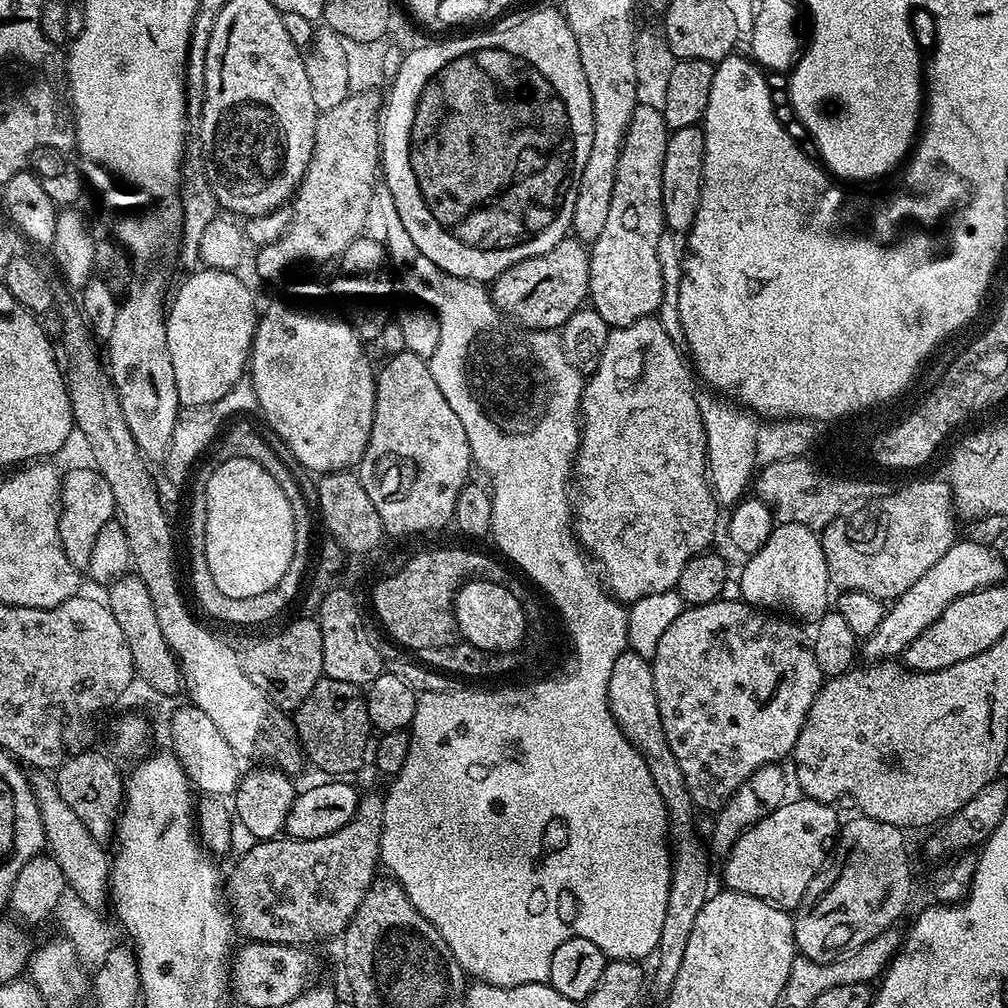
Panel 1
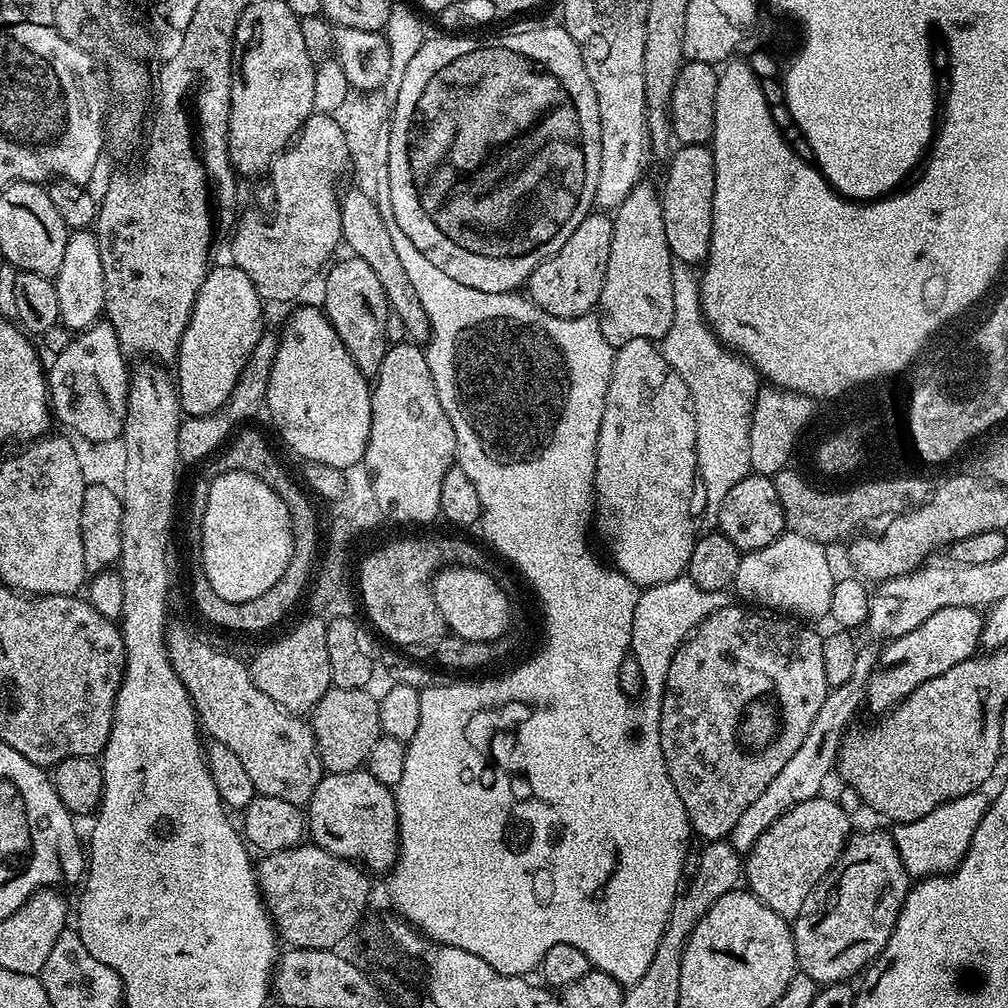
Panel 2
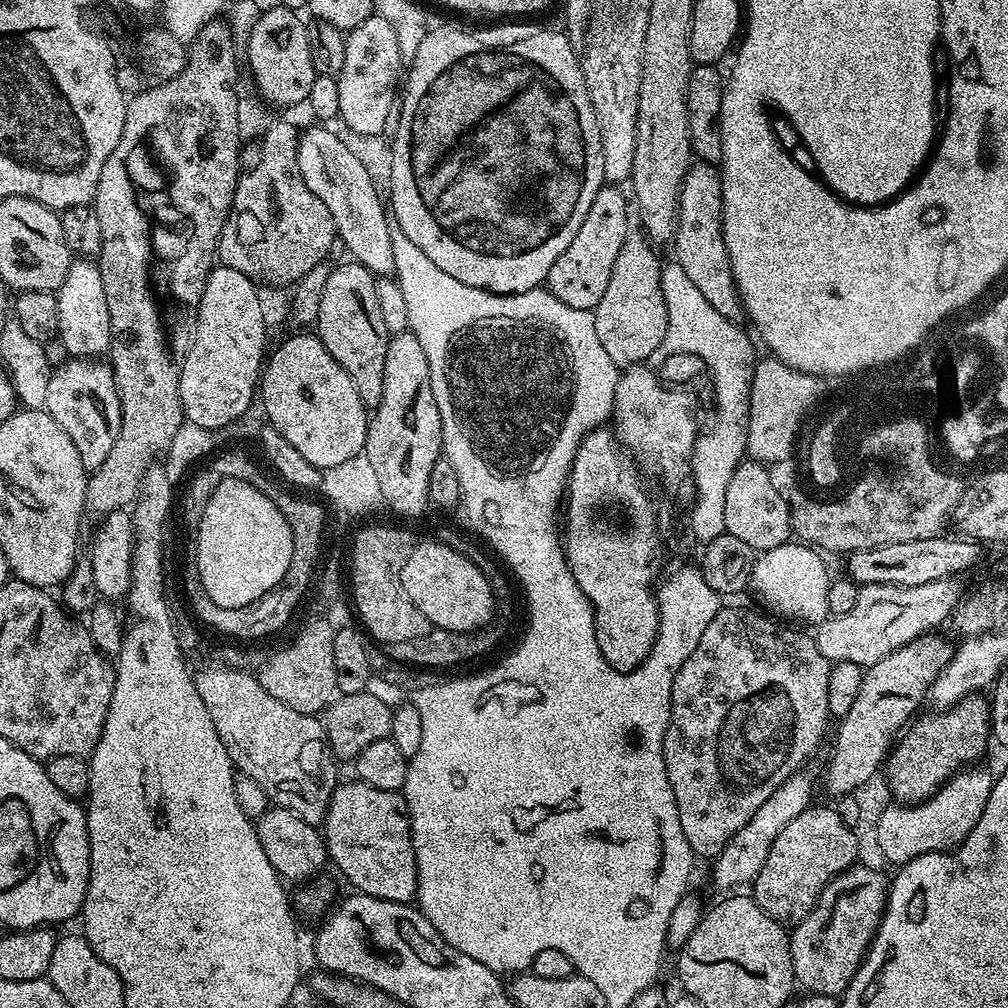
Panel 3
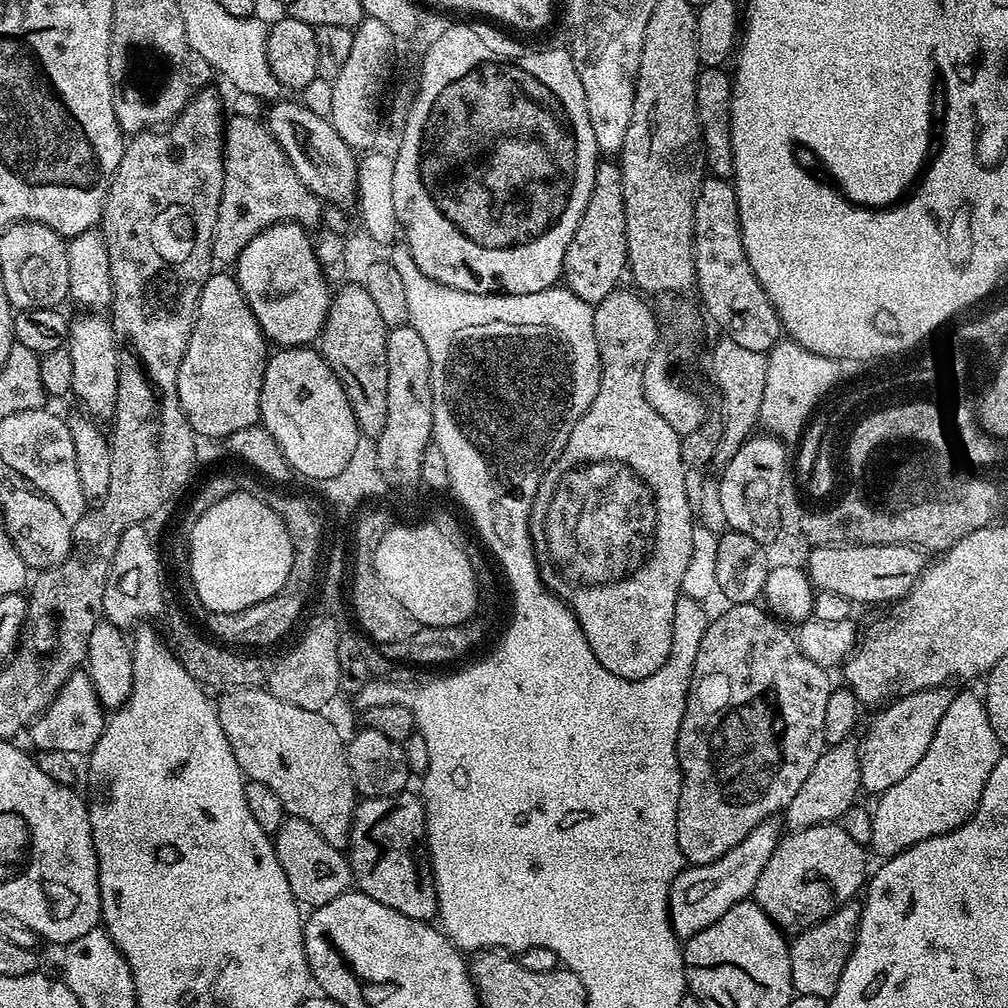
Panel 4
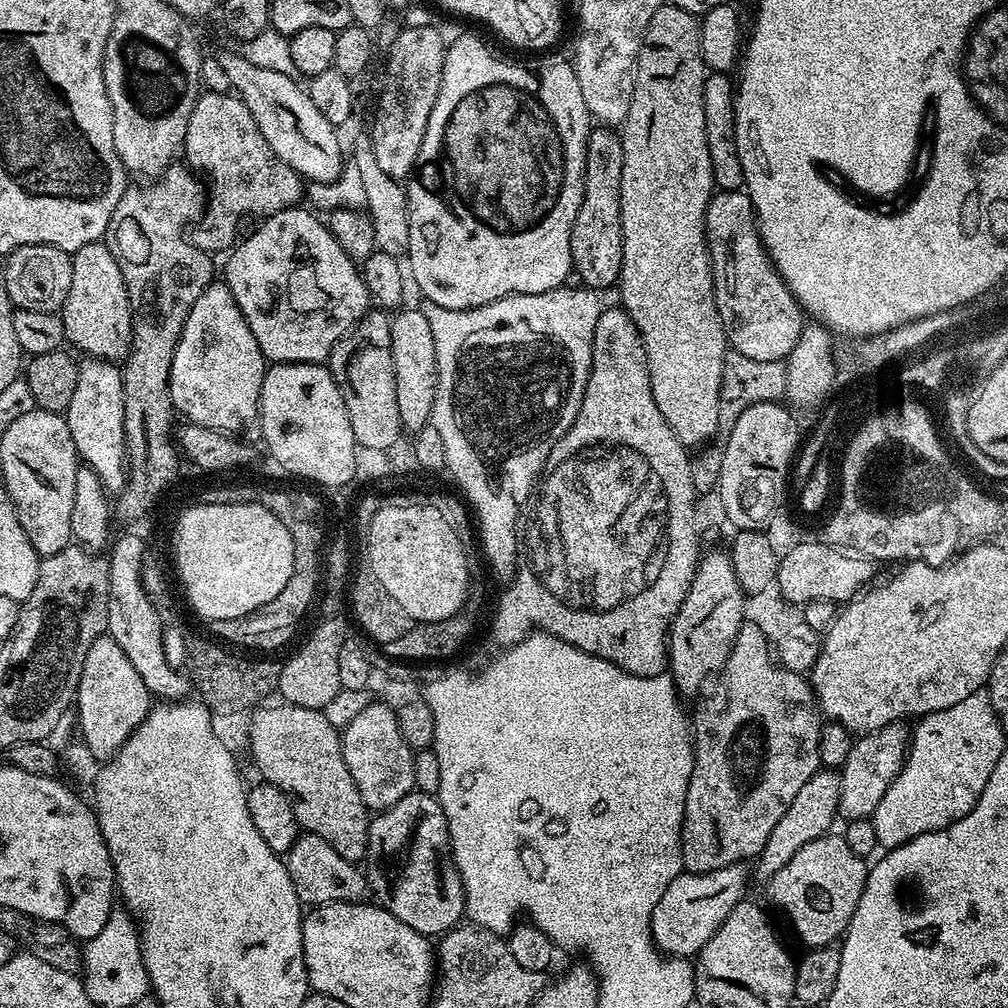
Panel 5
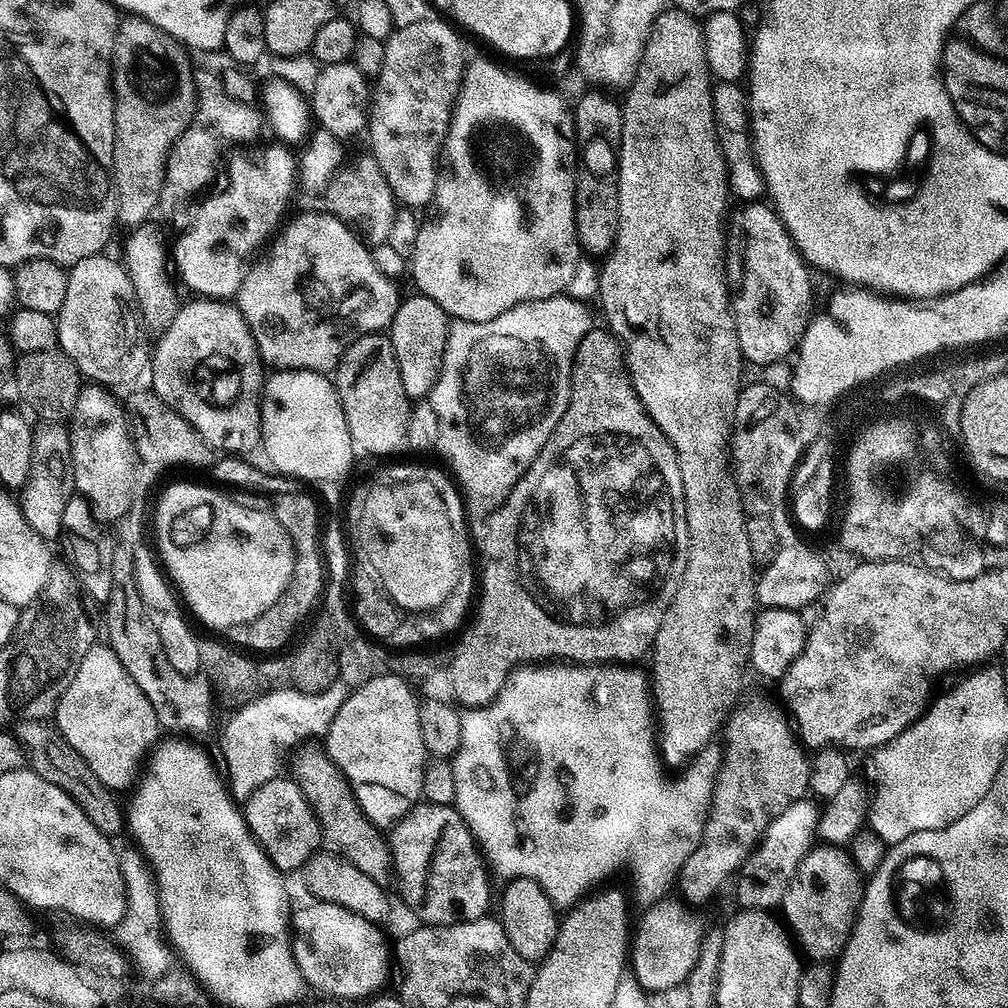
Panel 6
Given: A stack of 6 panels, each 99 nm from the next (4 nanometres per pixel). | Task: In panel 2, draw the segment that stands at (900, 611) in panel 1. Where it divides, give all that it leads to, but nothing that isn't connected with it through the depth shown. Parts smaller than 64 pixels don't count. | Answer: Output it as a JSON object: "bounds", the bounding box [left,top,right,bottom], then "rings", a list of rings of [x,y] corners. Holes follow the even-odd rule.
{"bounds":[728,647,877,853],"rings":[[[861,647],[856,654],[854,674],[850,674],[850,682],[844,682],[838,688],[829,689],[826,701],[822,702],[822,707],[818,710],[814,722],[811,723],[806,738],[802,740],[802,745],[795,751],[790,761],[782,766],[782,770],[775,775],[774,781],[766,786],[766,790],[759,795],[758,800],[746,808],[746,813],[742,814],[732,827],[728,841],[736,852],[748,853],[753,848],[754,842],[782,813],[800,802],[818,796],[823,791],[822,786],[828,774],[831,770],[833,772],[837,765],[840,746],[847,731],[845,728],[858,708],[862,708],[867,701],[868,679],[876,668],[877,659],[877,649]]]}

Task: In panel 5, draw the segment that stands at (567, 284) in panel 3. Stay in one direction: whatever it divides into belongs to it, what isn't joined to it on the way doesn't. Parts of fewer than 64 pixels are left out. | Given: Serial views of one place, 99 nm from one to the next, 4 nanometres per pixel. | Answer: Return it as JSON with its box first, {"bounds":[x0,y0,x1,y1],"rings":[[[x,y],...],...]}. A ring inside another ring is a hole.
{"bounds":[572,126,622,290],"rings":[[[608,126],[589,131],[584,171],[582,206],[572,223],[572,267],[581,275],[583,287],[605,290],[617,283],[622,270],[622,142],[620,132]]]}

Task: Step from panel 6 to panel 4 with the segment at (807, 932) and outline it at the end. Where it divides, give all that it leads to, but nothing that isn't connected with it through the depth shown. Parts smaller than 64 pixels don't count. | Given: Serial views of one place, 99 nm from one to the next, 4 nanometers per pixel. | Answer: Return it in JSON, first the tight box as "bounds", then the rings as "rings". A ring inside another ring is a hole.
{"bounds":[754,822,870,929],"rings":[[[836,822],[810,826],[801,832],[789,831],[770,855],[770,860],[758,877],[754,891],[756,905],[781,929],[812,928],[820,920],[832,915],[843,904],[857,899],[856,891],[859,888],[861,891],[865,887],[870,876],[870,867],[868,868],[868,860],[864,857],[864,852],[866,852],[865,845],[854,842],[854,838],[850,838],[850,834],[846,834],[846,830],[842,830]]]}

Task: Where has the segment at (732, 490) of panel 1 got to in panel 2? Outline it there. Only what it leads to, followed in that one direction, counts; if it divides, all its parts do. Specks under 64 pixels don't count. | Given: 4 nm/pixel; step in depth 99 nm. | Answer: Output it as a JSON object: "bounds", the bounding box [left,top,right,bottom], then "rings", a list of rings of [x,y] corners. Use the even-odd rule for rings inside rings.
{"bounds":[658,257,760,514],"rings":[[[673,257],[671,282],[673,321],[658,347],[667,364],[687,382],[695,414],[697,475],[703,497],[706,496],[705,507],[714,514],[731,487],[751,471],[749,434],[760,375],[742,356],[725,348],[704,319],[695,269]]]}

